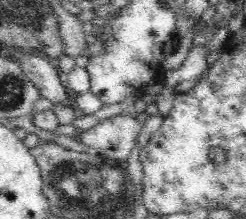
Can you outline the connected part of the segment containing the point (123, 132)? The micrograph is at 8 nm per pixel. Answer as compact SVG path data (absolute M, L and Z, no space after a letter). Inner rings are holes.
M132 111L100 121L94 129L90 129L80 143L84 143L90 149L96 149L102 157L122 163L128 163L128 157L136 149L138 135L142 133L144 125L136 119Z

